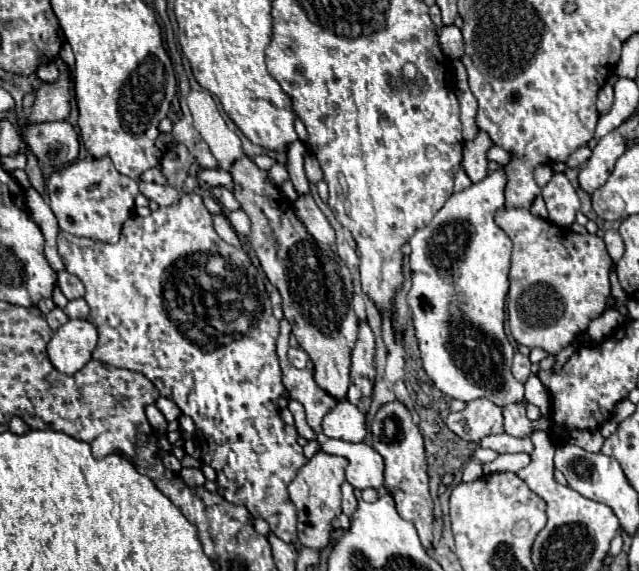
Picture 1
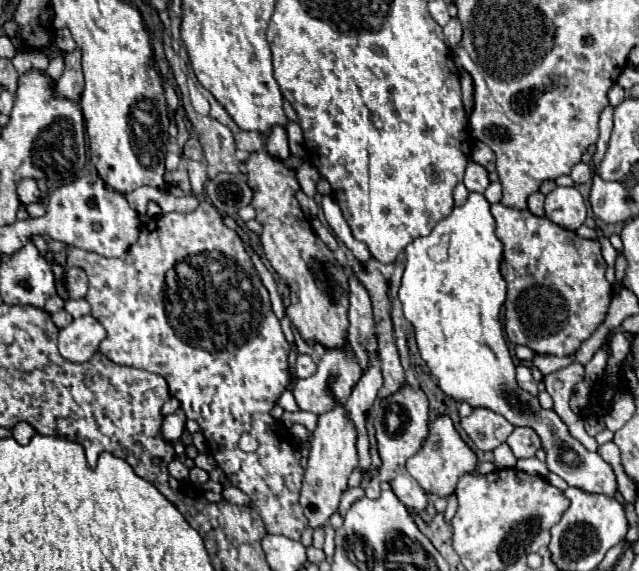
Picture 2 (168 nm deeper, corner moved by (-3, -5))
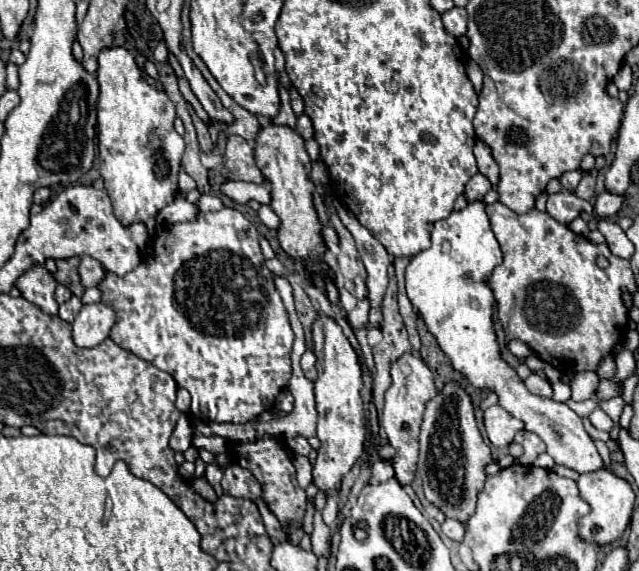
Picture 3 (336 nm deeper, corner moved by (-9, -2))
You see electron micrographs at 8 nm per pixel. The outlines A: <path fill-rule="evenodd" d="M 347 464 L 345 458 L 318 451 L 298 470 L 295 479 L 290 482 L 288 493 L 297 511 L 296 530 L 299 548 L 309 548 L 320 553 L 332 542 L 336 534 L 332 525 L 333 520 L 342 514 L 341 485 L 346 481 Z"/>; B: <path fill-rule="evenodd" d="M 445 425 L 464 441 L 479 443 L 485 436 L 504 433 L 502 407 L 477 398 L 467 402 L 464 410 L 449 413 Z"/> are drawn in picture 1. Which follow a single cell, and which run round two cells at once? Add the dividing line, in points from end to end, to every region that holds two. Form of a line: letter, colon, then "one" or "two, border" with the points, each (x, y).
A: one
B: one

